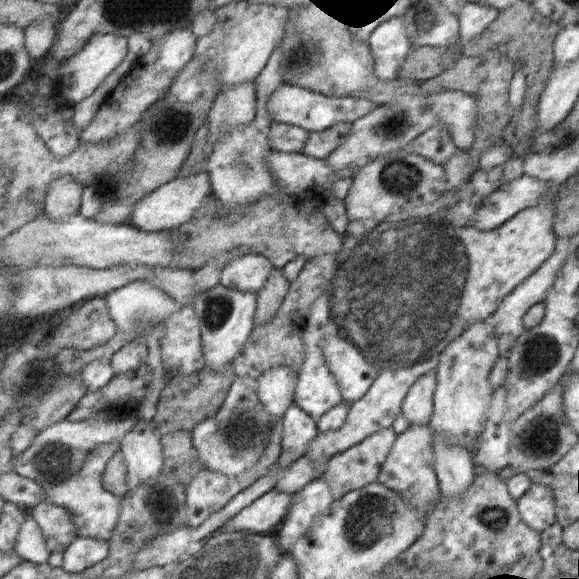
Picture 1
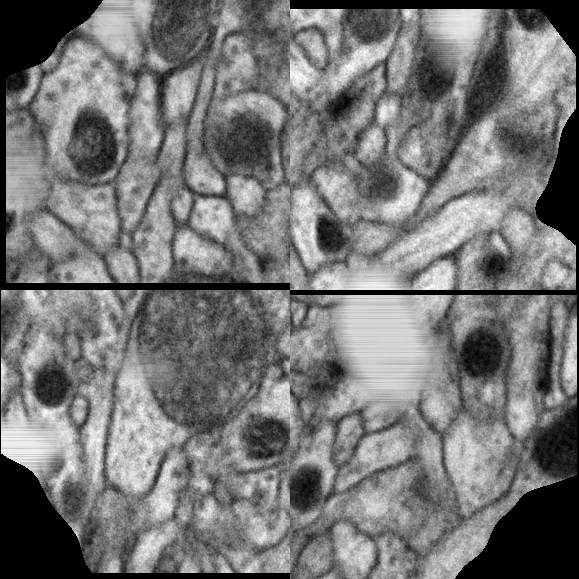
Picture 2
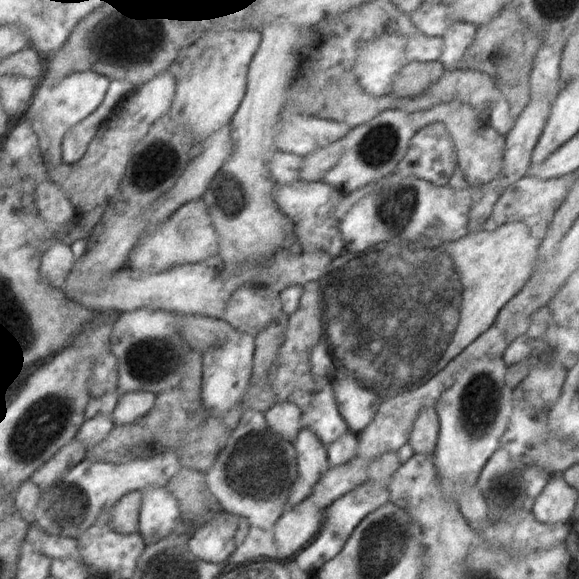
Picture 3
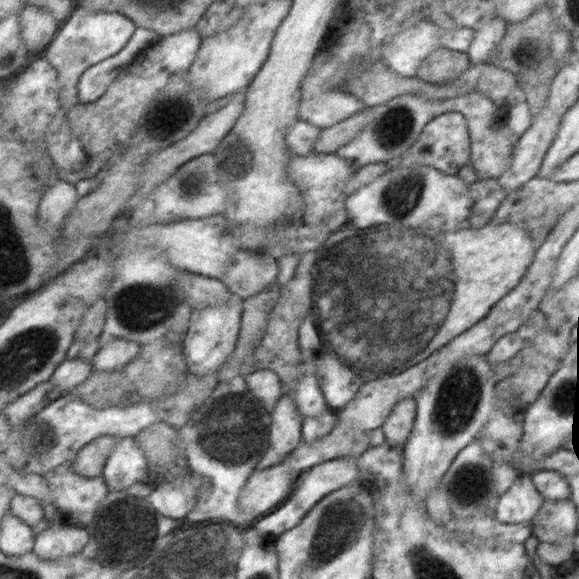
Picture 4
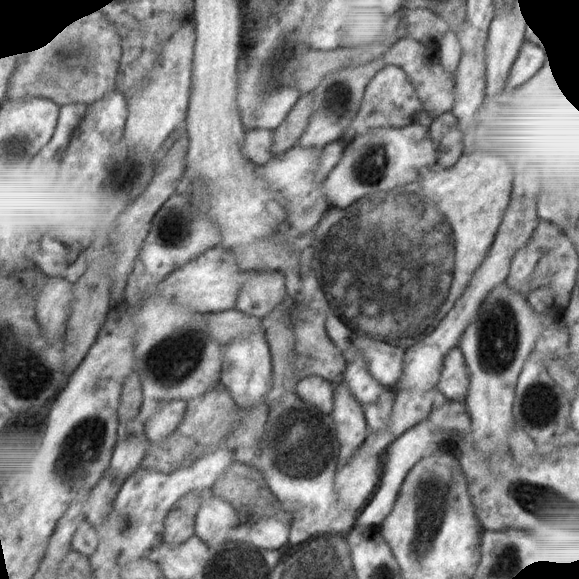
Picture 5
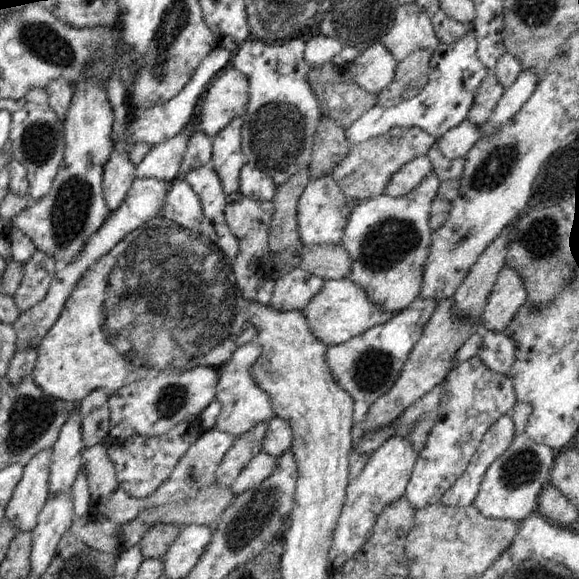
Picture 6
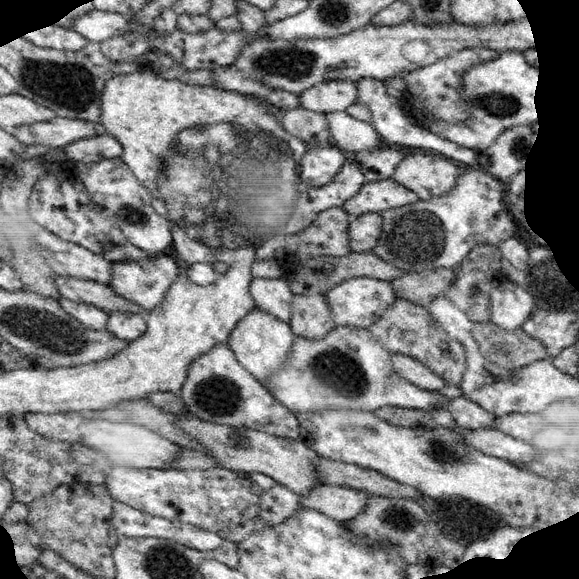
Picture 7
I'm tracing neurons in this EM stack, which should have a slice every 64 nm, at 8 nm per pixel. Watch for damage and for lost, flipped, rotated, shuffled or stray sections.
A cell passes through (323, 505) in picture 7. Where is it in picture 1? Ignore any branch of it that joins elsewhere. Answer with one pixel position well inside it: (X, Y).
(62, 198)

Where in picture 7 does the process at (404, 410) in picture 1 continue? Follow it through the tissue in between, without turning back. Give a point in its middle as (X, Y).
(325, 98)

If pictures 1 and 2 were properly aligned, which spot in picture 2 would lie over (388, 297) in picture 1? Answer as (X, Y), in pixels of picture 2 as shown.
(207, 336)

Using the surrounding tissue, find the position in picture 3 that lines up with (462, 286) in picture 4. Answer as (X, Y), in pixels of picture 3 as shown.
(468, 293)

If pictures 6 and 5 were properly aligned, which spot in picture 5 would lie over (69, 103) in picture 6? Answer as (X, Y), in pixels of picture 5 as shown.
(514, 448)

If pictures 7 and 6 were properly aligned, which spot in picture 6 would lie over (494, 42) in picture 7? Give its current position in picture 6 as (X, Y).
(114, 0)

